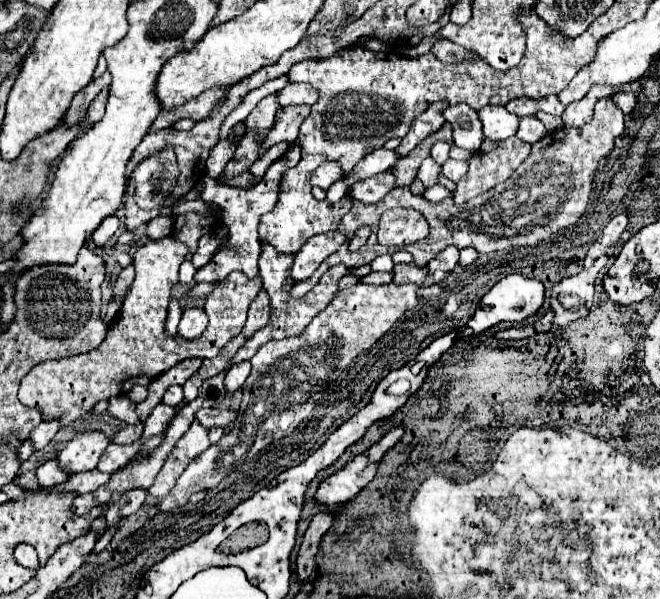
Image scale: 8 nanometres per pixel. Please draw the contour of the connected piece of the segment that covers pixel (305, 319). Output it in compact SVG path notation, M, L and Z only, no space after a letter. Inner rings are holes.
M261 242L259 274L263 276L263 288L267 290L269 300L271 300L271 304L269 304L269 306L271 306L271 318L269 318L269 322L267 322L265 328L257 330L257 332L239 348L239 352L237 352L237 354L233 356L233 360L229 362L227 370L229 370L231 366L235 366L235 364L241 364L243 360L251 360L251 358L255 356L255 352L257 352L267 340L283 340L283 338L291 338L291 336L301 334L303 328L309 324L309 320L313 320L319 310L323 310L323 308L327 308L327 306L331 304L331 300L333 300L335 294L339 292L339 288L337 288L339 280L351 272L351 268L347 268L347 266L343 264L335 265L323 274L309 294L305 294L303 298L297 298L297 300L295 300L295 298L289 294L289 290L291 290L293 284L295 284L293 278L291 278L291 274L289 274L291 266L293 266L293 254L281 254L281 252L277 252L271 244Z

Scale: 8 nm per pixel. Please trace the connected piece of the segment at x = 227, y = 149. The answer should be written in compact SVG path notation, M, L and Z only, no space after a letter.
M219 140L215 144L215 148L211 150L207 162L205 162L205 170L207 170L207 176L209 178L219 178L227 166L227 162L233 158L233 152L235 152L235 144L229 142L229 140Z

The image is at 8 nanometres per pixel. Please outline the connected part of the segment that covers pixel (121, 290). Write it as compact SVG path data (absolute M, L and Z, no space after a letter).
M133 266L121 270L121 274L119 274L119 278L117 278L115 286L113 286L113 298L123 298L123 296L127 296L127 292L129 292L129 288L131 288L131 284L133 284L133 274L135 274L135 272L133 272Z

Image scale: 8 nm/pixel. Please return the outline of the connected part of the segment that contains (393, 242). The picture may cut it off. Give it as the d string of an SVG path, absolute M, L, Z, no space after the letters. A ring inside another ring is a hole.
M393 208L381 216L379 244L383 246L407 246L427 236L427 222L411 208Z

